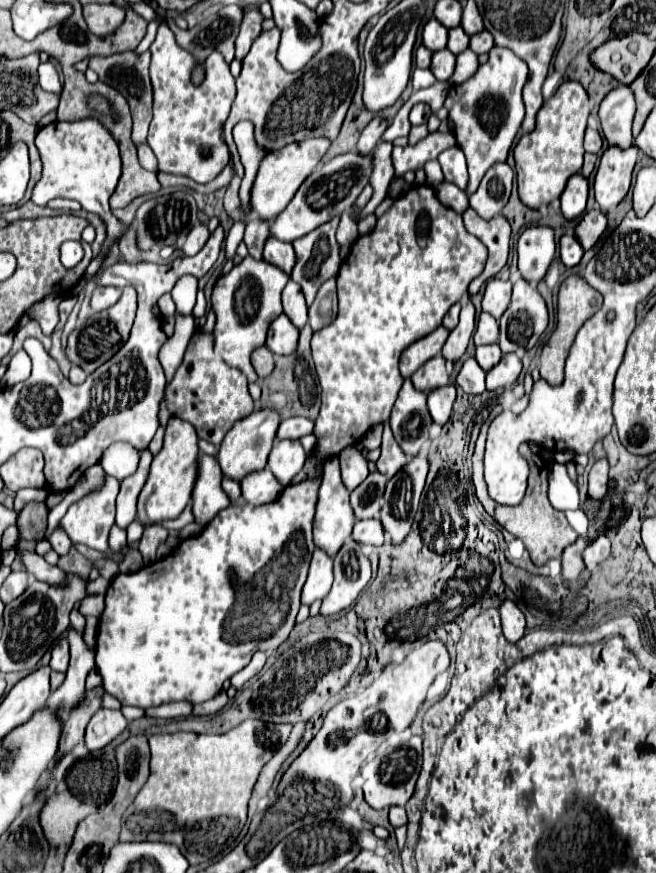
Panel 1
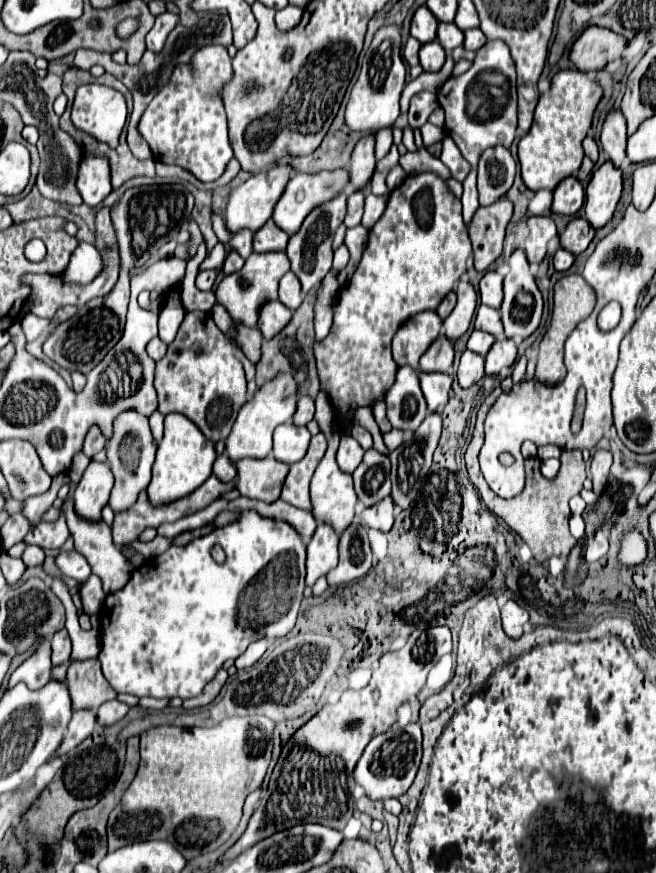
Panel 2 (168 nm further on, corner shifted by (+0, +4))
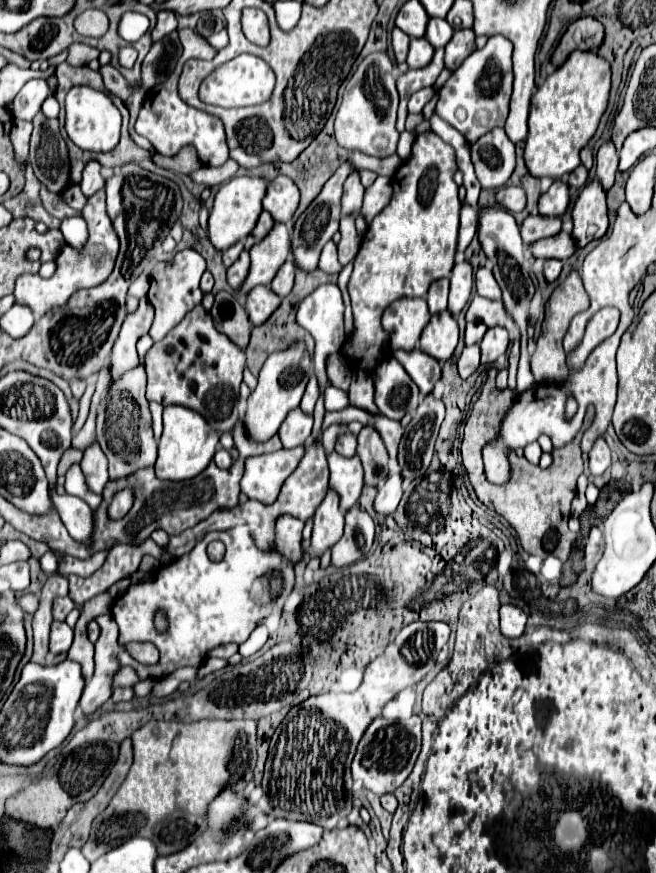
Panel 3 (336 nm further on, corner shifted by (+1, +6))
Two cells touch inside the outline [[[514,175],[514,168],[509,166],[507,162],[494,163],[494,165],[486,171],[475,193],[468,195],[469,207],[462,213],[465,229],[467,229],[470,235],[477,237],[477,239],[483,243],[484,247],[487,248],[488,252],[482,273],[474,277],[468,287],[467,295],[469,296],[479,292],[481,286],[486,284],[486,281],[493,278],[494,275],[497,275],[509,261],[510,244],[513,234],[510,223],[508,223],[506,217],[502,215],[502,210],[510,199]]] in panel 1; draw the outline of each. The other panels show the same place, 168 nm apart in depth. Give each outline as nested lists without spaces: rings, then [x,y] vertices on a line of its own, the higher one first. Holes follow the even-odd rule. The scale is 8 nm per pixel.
[[[507,162],[494,163],[483,177],[478,189],[468,195],[472,207],[483,220],[490,220],[502,214],[511,195],[515,170]]]
[[[468,207],[462,213],[465,229],[470,235],[477,237],[487,248],[488,256],[482,273],[473,278],[468,287],[467,295],[471,296],[480,291],[486,281],[497,275],[509,261],[510,244],[512,241],[512,228],[502,214],[490,220],[483,220],[480,215]]]

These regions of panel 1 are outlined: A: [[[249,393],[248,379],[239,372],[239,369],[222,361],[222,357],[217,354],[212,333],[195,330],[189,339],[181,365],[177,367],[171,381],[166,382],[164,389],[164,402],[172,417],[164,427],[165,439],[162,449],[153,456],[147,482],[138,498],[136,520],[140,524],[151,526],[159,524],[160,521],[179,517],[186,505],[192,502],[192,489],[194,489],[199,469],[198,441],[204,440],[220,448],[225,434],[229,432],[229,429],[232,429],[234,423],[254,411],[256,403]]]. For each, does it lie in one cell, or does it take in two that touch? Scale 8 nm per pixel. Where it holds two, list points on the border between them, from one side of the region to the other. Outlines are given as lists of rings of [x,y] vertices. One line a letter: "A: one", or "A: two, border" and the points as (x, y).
A: two, border (172, 416), (178, 416), (186, 420), (196, 432), (199, 440)

